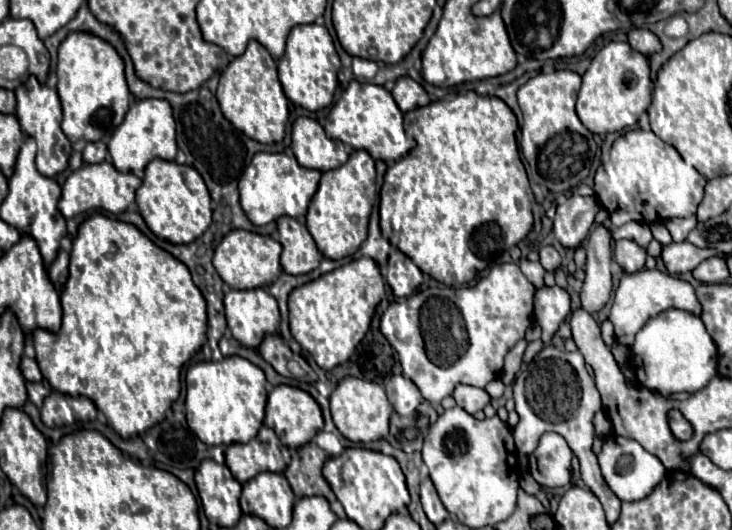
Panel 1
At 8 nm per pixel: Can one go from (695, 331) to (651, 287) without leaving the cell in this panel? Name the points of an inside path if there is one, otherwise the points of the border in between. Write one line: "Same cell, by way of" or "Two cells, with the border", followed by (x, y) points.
Two cells, with the border (631, 349), (634, 346), (635, 336), (638, 334), (638, 331), (650, 319), (666, 312), (668, 309), (681, 309), (682, 311), (701, 316)

